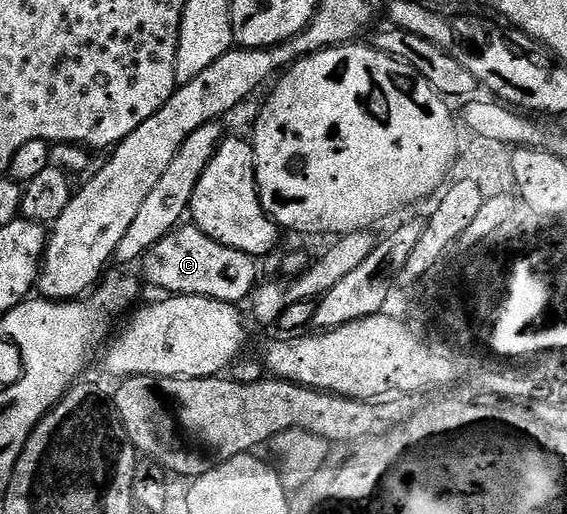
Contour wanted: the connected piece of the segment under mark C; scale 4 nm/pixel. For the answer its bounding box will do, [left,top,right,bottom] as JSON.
[140,225,259,305]

